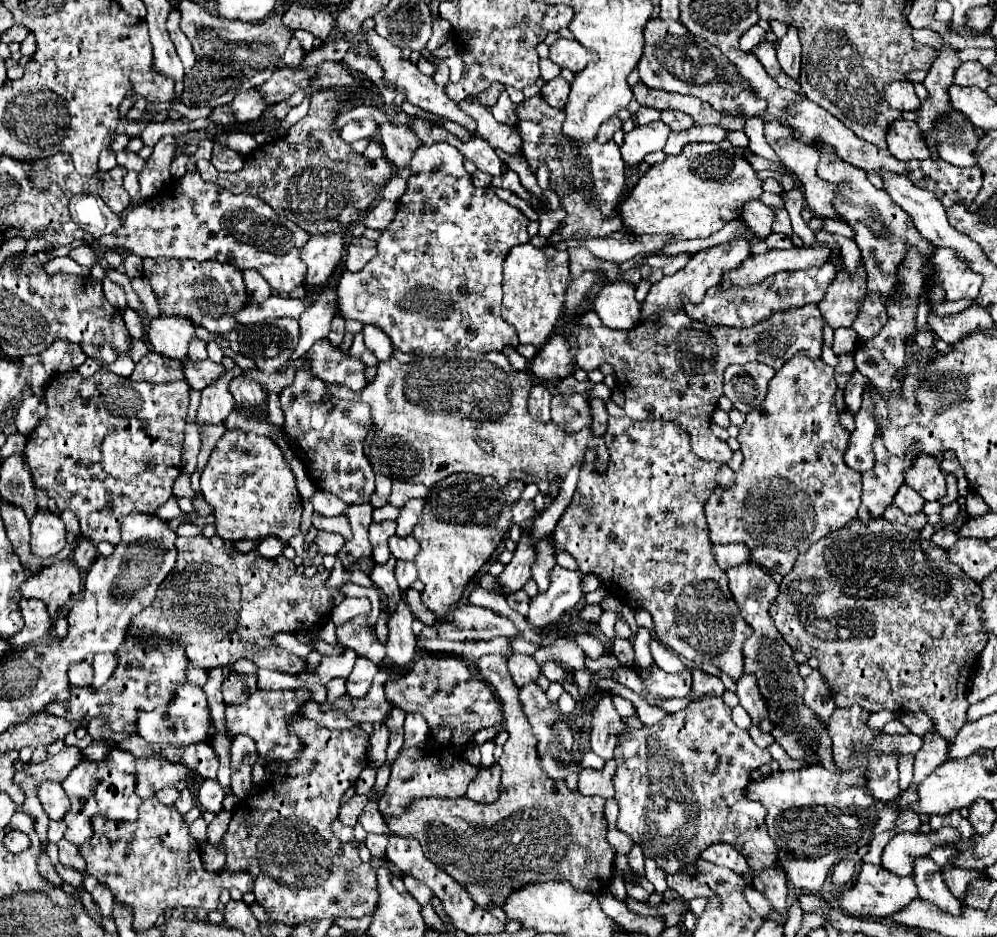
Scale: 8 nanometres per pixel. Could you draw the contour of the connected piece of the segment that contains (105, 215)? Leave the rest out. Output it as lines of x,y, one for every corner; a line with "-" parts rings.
95,194
73,196
69,202
69,210
73,222
97,240
101,236
117,232
117,228
121,226
121,218
113,214
109,206
105,206
105,202
101,202
101,198
97,198

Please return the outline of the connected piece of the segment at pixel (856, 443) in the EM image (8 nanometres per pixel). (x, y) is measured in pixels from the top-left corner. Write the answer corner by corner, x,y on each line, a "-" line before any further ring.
871,390
865,392
863,406
855,414
857,428
849,438
847,450
843,452
845,464
849,468
853,468
855,472
859,472
859,474
863,474
867,470
873,470
873,464
875,464
875,454
873,454
871,444
877,436
877,426
873,426
873,416
871,416
873,402
869,402
869,398
871,398

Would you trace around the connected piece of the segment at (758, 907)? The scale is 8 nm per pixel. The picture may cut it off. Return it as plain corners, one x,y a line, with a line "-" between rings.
748,886
744,891
744,896
750,907
762,918
772,912
769,901
763,896
763,894
757,892
754,888

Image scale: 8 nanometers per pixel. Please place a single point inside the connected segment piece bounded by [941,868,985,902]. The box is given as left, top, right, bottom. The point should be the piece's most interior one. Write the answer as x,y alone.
957,880

